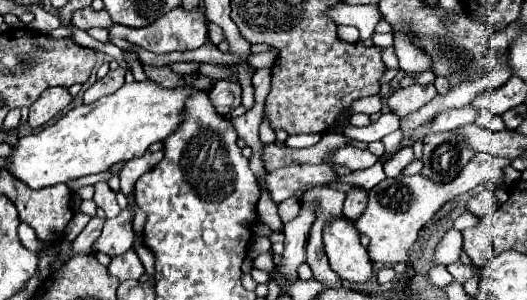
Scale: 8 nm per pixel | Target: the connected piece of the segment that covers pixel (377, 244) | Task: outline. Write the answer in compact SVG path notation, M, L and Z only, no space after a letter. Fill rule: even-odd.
M476 154L462 172L452 178L450 182L434 182L422 174L414 176L396 176L396 178L384 178L378 186L370 190L370 202L366 212L354 222L356 230L360 234L366 234L370 238L368 254L372 262L382 264L396 264L406 262L410 256L412 244L418 240L418 232L422 226L452 198L476 188L482 182L498 182L502 168L510 162L506 158L498 158L492 154Z

